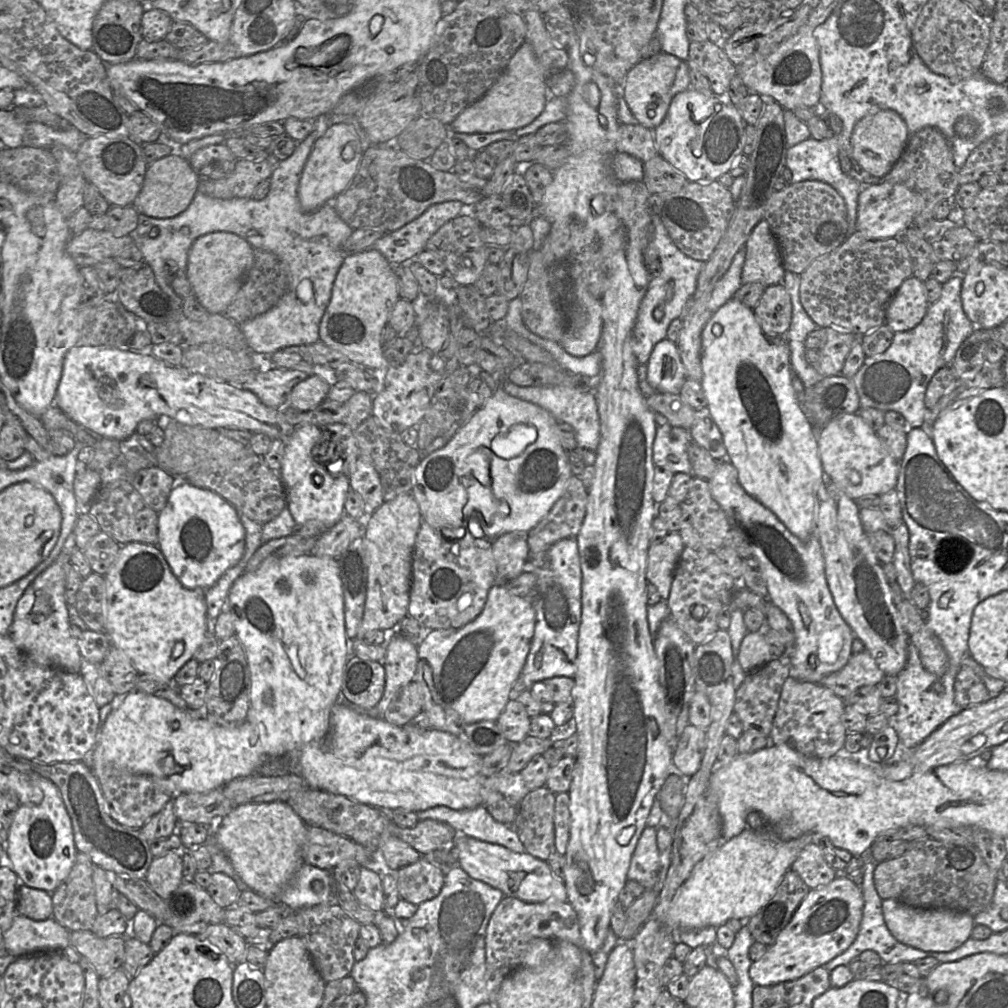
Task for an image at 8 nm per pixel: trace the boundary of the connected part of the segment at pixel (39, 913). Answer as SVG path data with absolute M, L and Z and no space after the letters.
M20 884L16 895L16 912L35 921L46 920L53 915L52 893Z

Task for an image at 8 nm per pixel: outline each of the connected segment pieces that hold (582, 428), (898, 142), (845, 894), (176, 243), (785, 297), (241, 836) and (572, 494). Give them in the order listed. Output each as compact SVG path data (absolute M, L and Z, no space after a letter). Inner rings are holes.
M480 371L480 376L493 391L498 388L503 388L503 390L510 396L534 403L550 412L559 422L565 422L572 426L577 441L575 451L581 455L586 466L595 464L600 441L600 418L595 395L589 389L560 385L522 387L509 380L498 382L492 374L484 371Z
M878 110L855 125L851 136L853 156L861 170L874 177L884 177L901 157L908 140L909 133L903 118L893 110Z
M836 877L824 887L811 889L775 943L767 946L761 959L752 962L749 975L753 983L773 986L799 979L846 951L858 934L863 904L860 887L849 878Z
M321 119L314 120L313 131L298 142L294 152L274 165L270 190L265 198L221 199L198 191L189 207L175 217L155 218L140 213L138 226L130 234L145 262L152 268L159 287L181 307L183 299L171 287L173 275L168 260L174 260L179 268L186 269L190 248L199 237L216 231L232 232L248 241L254 249L265 249L279 256L288 265L290 283L287 292L265 313L238 324L249 347L269 359L280 349L320 341L319 325L331 299L337 273L348 254L344 244L353 232L336 212L333 201L313 212L305 212L298 199L298 186L305 163L315 141L330 126L327 121L318 120ZM153 227L159 229L159 235L155 238L148 236Z
M784 284L766 286L753 311L764 334L785 335L792 318L792 303Z
M271 801L271 802L250 802L237 805L233 808L228 814L226 814L218 828L211 829L213 831L213 839L217 843L217 845L224 851L224 853L229 858L234 870L241 877L241 879L248 885L249 889L258 893L259 895L266 898L276 898L279 892L282 890L283 886L288 882L288 880L292 877L294 872L297 870L299 865L302 862L301 852L303 845L306 841L307 836L307 825L303 822L303 820L295 813L292 807L287 803L287 801Z
M571 476L560 498L552 506L548 514L530 531L526 533L530 557L547 550L554 543L565 538L576 538L586 515L588 490L578 476Z

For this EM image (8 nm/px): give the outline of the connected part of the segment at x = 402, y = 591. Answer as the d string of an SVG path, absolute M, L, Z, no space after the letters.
M412 493L385 501L368 518L364 529L369 556L368 585L364 614L355 639L365 639L372 630L395 630L408 614L413 553L422 523L420 507Z

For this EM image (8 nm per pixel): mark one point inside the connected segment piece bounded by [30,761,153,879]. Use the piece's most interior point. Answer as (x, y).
(116, 848)

